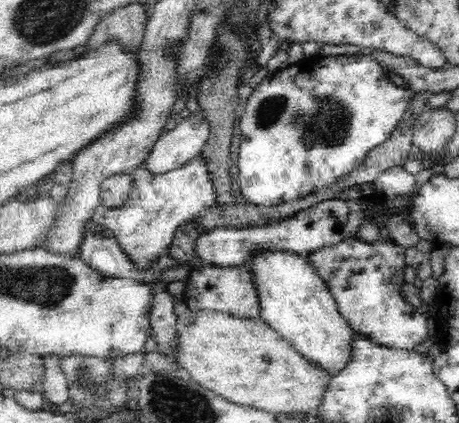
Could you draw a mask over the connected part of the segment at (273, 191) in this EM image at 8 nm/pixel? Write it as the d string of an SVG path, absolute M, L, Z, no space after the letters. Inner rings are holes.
M319 56L303 58L299 62L291 63L285 68L268 73L267 76L254 87L251 97L248 99L244 114L238 117L236 127L241 129L240 145L238 145L238 153L236 153L236 183L238 183L238 193L242 195L242 199L249 204L256 205L280 205L285 201L292 201L297 197L315 192L318 188L336 181L339 177L350 173L362 158L377 145L388 141L388 138L394 133L403 115L408 110L409 104L412 102L414 94L408 88L402 88L390 82L386 76L385 69L376 63L370 56Z

